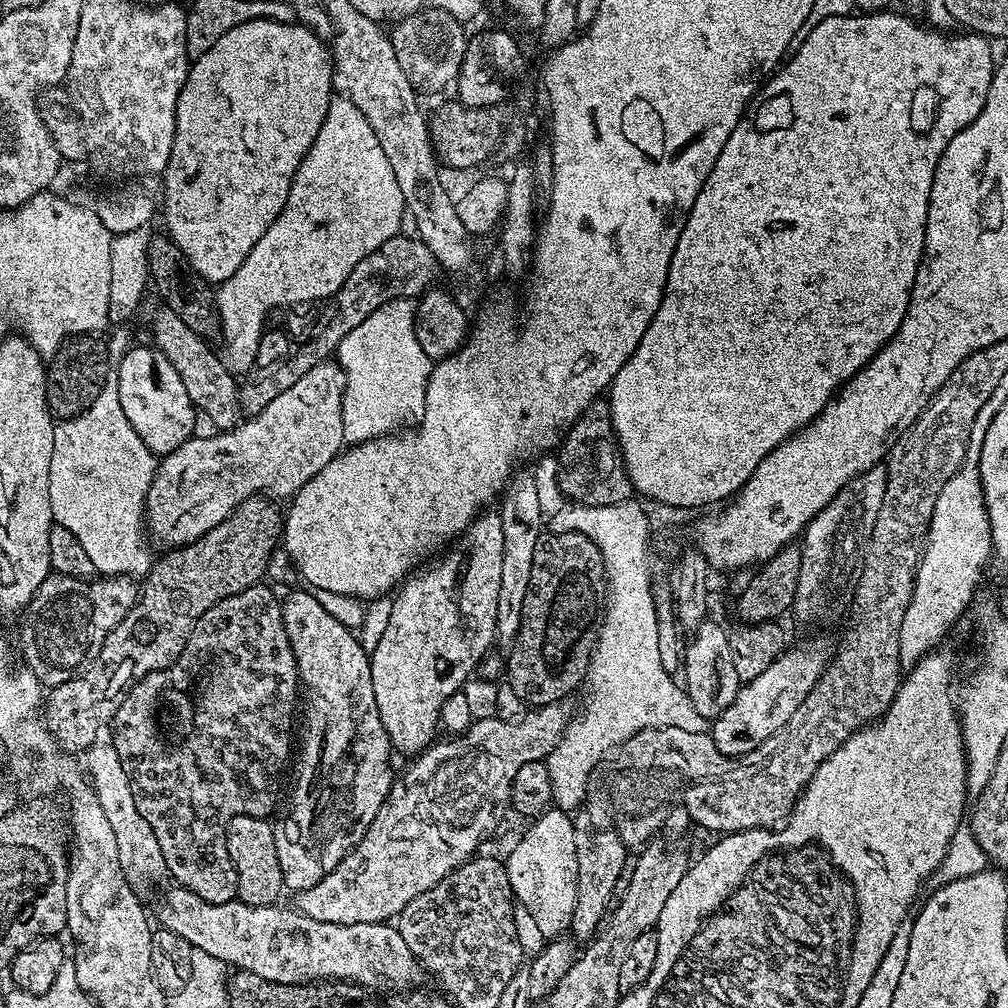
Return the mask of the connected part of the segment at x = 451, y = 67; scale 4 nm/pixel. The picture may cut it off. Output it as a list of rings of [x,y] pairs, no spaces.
[[[417,14],[397,19],[394,27],[390,39],[394,54],[398,54],[398,66],[402,66],[402,74],[406,74],[417,93],[440,92],[455,81],[466,43],[466,32],[460,29],[463,27],[458,26],[457,21],[443,14]]]

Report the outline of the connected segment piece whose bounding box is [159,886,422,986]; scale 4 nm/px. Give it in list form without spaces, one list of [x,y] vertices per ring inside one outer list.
[[[172,886],[164,896],[159,923],[186,938],[193,949],[214,954],[225,966],[235,966],[241,972],[279,984],[334,980],[365,986],[412,986],[422,973],[422,965],[406,946],[399,927],[391,923],[318,922],[303,916],[295,907],[280,907],[250,906],[239,898],[211,904],[190,890]]]

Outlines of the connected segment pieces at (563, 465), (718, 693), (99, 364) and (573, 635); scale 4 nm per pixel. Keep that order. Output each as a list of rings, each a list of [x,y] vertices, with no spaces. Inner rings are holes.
[[[607,399],[590,402],[590,406],[582,410],[559,445],[558,459],[557,480],[569,501],[590,506],[614,506],[633,499],[634,489],[624,461],[620,459],[620,446],[612,431],[612,411]]]
[[[709,618],[698,625],[691,633],[692,641],[682,651],[682,687],[690,702],[694,702],[694,710],[705,718],[720,716],[722,710],[734,702],[742,683],[734,670],[734,654],[728,645],[729,633],[724,632],[723,626],[715,624],[714,620]]]
[[[85,334],[83,336],[73,336],[60,345],[59,350],[51,356],[46,364],[46,402],[48,408],[52,411],[53,417],[57,421],[69,420],[78,414],[82,414],[102,394],[102,386],[110,379],[110,368],[108,372],[108,352],[110,353],[110,344],[107,339],[101,338],[96,334]]]
[[[549,531],[547,534],[541,535],[538,546],[534,546],[534,566],[530,566],[530,586],[526,590],[526,602],[522,602],[522,626],[518,626],[515,645],[506,656],[506,683],[512,687],[514,694],[525,705],[532,704],[528,706],[543,706],[555,700],[563,700],[571,697],[573,695],[571,692],[574,691],[579,684],[581,687],[581,685],[585,683],[588,675],[588,667],[592,661],[592,651],[596,645],[600,627],[604,625],[607,595],[608,577],[604,571],[602,550],[598,550],[598,546],[594,546],[594,542],[590,538],[586,538],[586,534]]]

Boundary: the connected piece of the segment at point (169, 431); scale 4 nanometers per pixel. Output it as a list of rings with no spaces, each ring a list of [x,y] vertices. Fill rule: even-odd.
[[[155,346],[148,348],[129,347],[120,360],[120,369],[115,369],[114,378],[118,382],[118,399],[130,426],[138,432],[138,438],[148,449],[163,458],[178,450],[182,442],[191,440],[197,431],[198,411],[192,404],[177,370]]]

